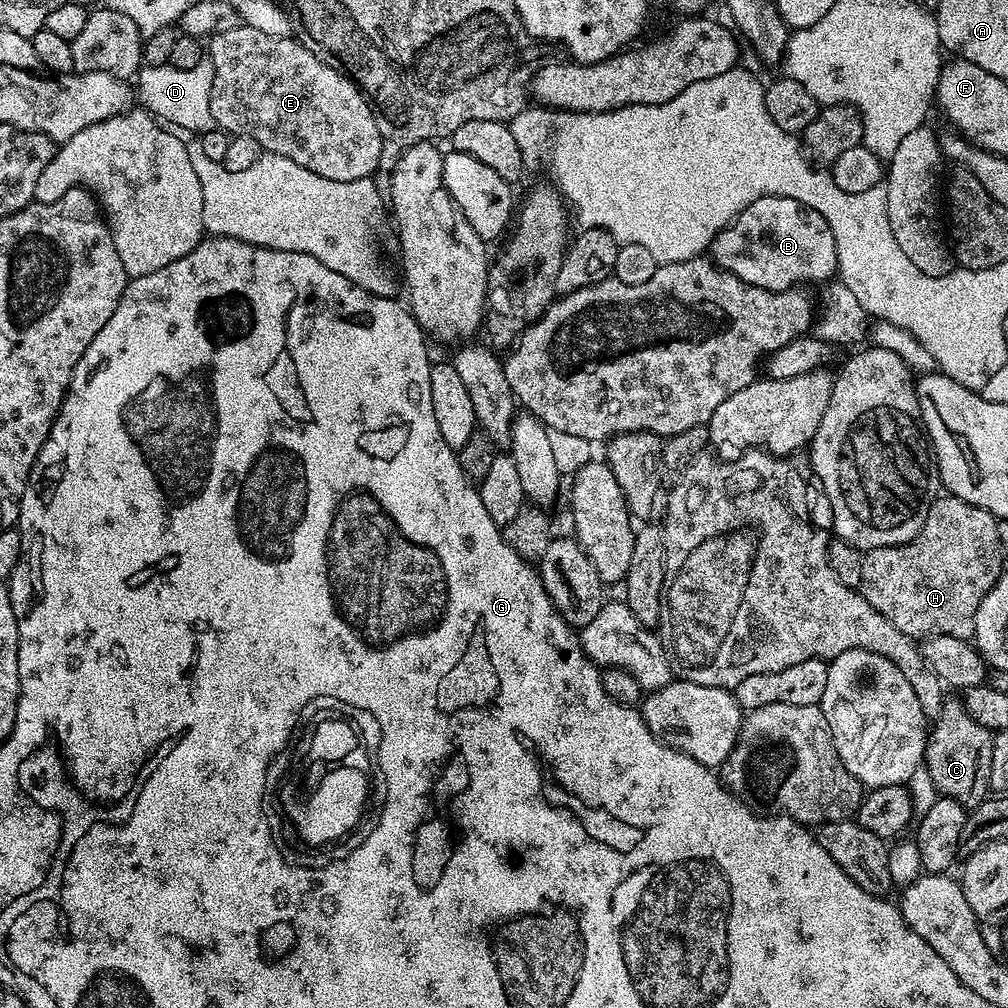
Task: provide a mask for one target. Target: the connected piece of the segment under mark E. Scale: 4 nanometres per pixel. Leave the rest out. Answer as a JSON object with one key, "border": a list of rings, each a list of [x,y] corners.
{"border":[[[247,26],[231,28],[225,32],[219,30],[213,32],[212,41],[206,44],[206,58],[214,66],[214,82],[210,90],[210,114],[214,114],[216,127],[223,128],[232,136],[254,138],[254,142],[258,142],[264,152],[282,154],[282,158],[290,158],[290,162],[298,162],[298,166],[306,166],[306,170],[314,170],[314,174],[322,174],[322,178],[330,178],[336,182],[352,182],[358,178],[369,178],[373,175],[372,171],[380,164],[380,151],[386,147],[386,144],[376,125],[372,107],[369,106],[367,98],[361,94],[353,80],[348,79],[339,68],[333,66],[327,59],[317,55],[307,43],[299,44],[298,41],[292,40],[293,38],[288,36],[271,36],[260,28]]]}

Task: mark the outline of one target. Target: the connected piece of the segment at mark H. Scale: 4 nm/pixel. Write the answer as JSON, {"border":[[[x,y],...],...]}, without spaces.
{"border":[[[937,495],[930,506],[930,514],[913,540],[905,544],[891,544],[881,548],[870,548],[864,552],[862,582],[859,591],[902,634],[913,638],[929,636],[953,636],[959,640],[971,641],[976,634],[976,615],[982,598],[998,582],[1005,567],[998,542],[998,521],[991,512],[982,510],[978,504],[962,502],[956,496]]]}

